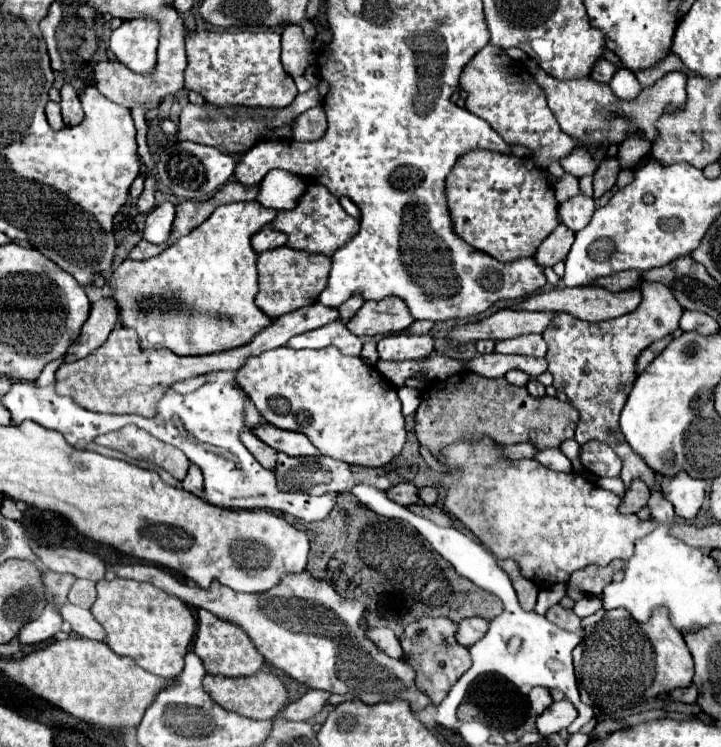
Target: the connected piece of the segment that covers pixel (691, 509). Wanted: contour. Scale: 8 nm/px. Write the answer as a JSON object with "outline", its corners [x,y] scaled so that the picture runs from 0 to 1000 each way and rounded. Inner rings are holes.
{"outline":[[[943,635],[921,645],[918,661],[932,672],[938,691],[960,696],[976,672],[976,643],[960,643],[954,635]]]}

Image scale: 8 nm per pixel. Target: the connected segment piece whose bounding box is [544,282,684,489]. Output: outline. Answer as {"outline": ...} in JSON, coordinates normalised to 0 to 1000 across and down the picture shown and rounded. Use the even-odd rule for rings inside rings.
{"outline":[[[890,378],[890,404],[888,410],[852,428],[840,431],[813,431],[788,420],[771,420],[763,436],[755,442],[755,455],[760,458],[760,498],[768,503],[768,519],[779,522],[788,535],[802,546],[804,565],[799,570],[799,592],[807,597],[818,589],[832,589],[863,613],[863,645],[874,651],[879,640],[896,645],[903,655],[907,651],[907,632],[877,605],[871,597],[857,562],[868,541],[868,533],[882,509],[882,479],[904,458],[918,455],[921,450],[940,442],[940,431],[949,420],[932,391],[915,378]]]}

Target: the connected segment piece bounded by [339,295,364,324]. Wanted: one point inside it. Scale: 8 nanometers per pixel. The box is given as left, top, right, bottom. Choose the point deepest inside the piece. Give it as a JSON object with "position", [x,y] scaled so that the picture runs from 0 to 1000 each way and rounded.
{"position":[491,406]}

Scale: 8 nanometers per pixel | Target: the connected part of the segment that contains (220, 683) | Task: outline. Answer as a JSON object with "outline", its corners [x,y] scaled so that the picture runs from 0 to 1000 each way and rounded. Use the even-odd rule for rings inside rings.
{"outline":[[[355,900],[355,905],[344,908],[311,908],[311,905],[283,905],[283,921],[294,932],[297,940],[305,940],[313,950],[322,950],[327,956],[352,961],[352,964],[369,964],[380,961],[397,942],[399,942],[399,924],[388,913],[386,905],[377,900]]]}

